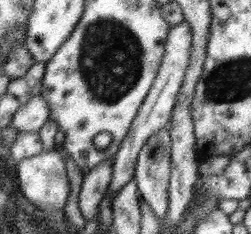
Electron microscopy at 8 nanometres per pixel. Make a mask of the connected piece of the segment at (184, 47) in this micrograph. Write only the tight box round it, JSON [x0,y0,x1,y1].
[107,21,192,198]

